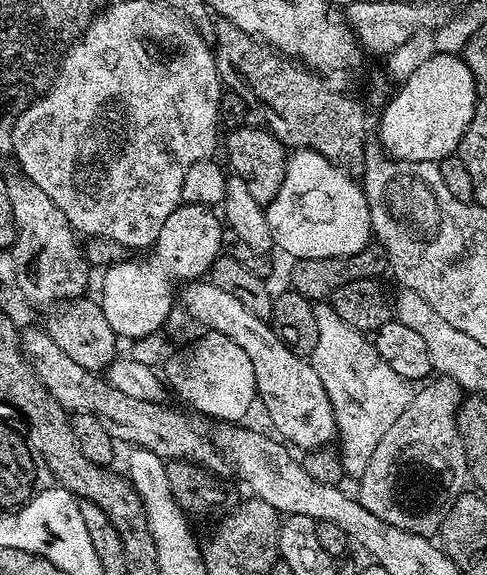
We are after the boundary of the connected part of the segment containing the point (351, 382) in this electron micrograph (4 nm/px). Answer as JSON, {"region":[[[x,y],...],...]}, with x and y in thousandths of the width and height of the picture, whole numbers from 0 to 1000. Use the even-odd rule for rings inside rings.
{"region":[[[671,523],[647,527],[645,557],[653,557],[653,600],[637,617],[637,628],[686,710],[694,786],[706,805],[708,826],[735,828],[752,821],[752,807],[760,807],[760,793],[768,793],[776,765],[784,765],[801,737],[834,717],[850,671],[817,654],[793,626],[784,626],[749,576],[719,570],[719,563],[710,563],[710,557],[702,557]]]}

